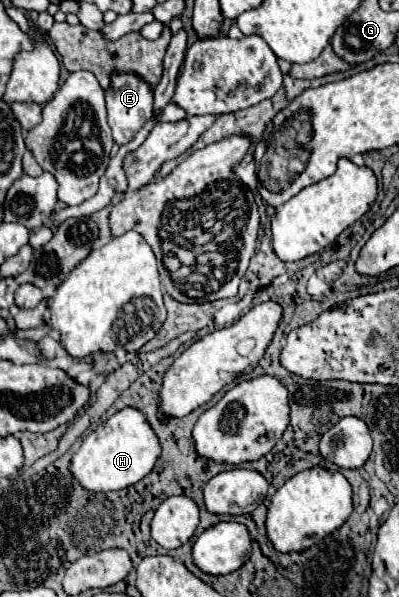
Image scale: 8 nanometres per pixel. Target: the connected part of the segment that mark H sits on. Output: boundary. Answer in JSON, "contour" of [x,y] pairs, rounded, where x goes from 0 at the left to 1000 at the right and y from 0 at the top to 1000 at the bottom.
{"contour":[[[308,683],[288,690],[263,707],[263,714],[253,710],[213,730],[203,750],[178,767],[173,787],[223,827],[288,824],[333,814],[358,797],[368,797],[398,760],[404,760],[398,737],[378,720],[378,714],[368,710],[363,697],[338,683]]]}

